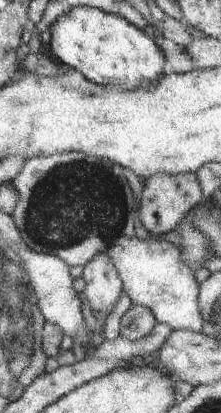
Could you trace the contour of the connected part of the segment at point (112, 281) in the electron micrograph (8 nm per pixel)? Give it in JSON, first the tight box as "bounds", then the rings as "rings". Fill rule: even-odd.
{"bounds":[83,253,123,321],"rings":[[[98,253],[94,261],[88,261],[83,274],[86,282],[84,296],[88,299],[92,315],[106,321],[119,301],[123,285],[107,253]]]}

